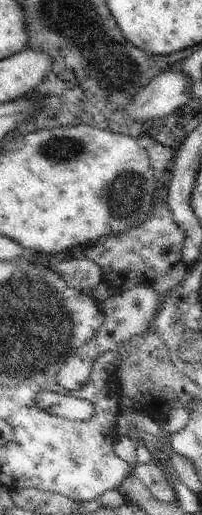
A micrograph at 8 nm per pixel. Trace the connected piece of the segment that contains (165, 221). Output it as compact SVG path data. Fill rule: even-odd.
M158 198L143 223L115 236L105 236L100 242L90 245L85 256L101 267L102 280L111 287L111 291L118 293L131 291L139 285L152 286L159 277L163 277L174 265L182 261L183 241L185 235L173 221L168 201Z

